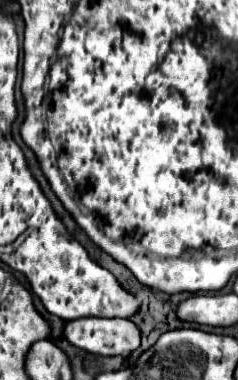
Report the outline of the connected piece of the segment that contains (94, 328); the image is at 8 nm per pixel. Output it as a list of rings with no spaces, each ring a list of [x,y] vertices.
[[[79,318],[65,324],[65,338],[101,356],[129,356],[141,344],[139,326],[123,318]]]

